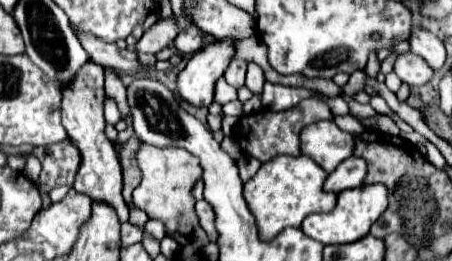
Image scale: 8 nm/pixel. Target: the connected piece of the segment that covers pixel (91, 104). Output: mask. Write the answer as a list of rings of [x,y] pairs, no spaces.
[[[88,61],[72,85],[62,89],[62,125],[68,133],[68,139],[78,147],[80,151],[80,169],[76,173],[74,189],[82,195],[88,195],[92,201],[100,201],[110,205],[118,213],[118,221],[126,223],[128,221],[128,207],[122,199],[122,167],[118,161],[118,153],[108,141],[104,127],[104,67]]]

